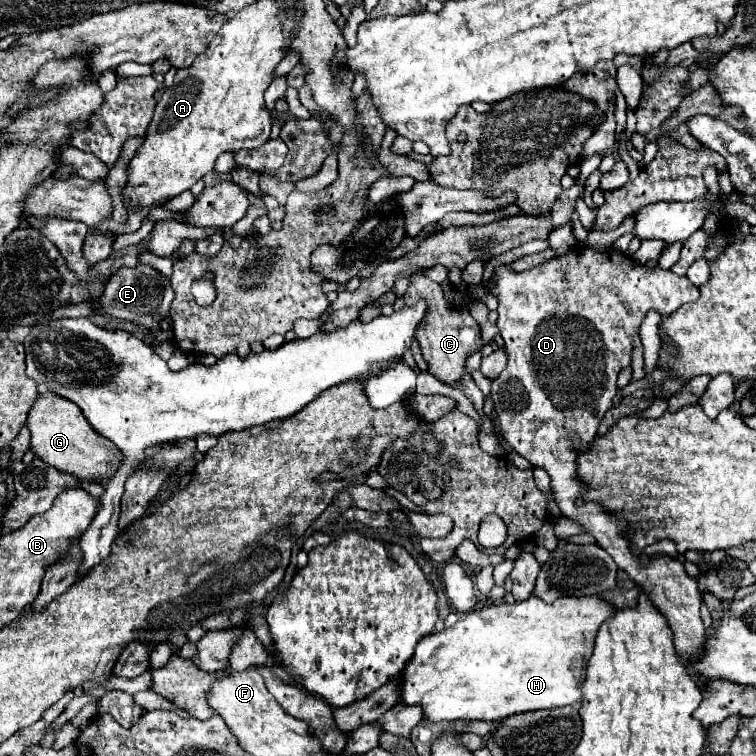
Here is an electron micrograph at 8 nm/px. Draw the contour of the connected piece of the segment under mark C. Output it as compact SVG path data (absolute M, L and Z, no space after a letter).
M423 271L409 277L411 285L405 293L405 305L415 305L419 299L427 301L427 315L417 327L417 341L423 357L429 363L429 373L447 385L455 385L465 375L465 359L481 349L481 329L469 311L455 311L447 305L439 283L425 277Z

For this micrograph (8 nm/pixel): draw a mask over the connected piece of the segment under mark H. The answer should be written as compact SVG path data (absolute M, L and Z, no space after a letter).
M539 597L521 603L493 603L481 611L461 617L455 627L427 635L419 641L411 663L401 673L401 701L421 705L429 721L483 719L501 721L517 713L565 707L581 701L587 661L601 623L615 613L615 607L601 597L561 597L551 605Z

